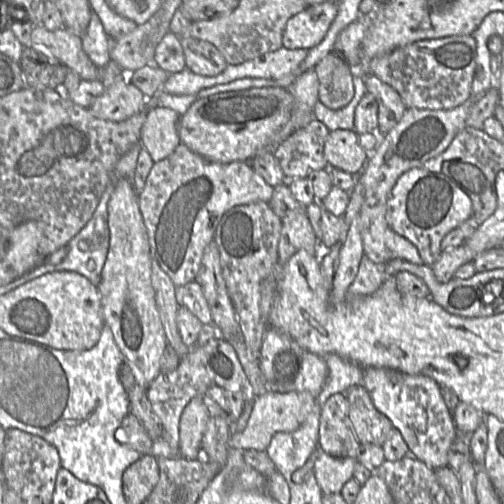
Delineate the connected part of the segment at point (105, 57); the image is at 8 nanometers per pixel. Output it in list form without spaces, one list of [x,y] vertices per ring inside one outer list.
[[[92,9],[89,24],[81,40],[83,51],[94,65],[102,67],[111,60],[111,39],[106,34],[99,17]]]

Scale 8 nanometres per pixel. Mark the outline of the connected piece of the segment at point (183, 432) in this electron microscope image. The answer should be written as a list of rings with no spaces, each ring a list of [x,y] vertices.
[[[202,396],[194,397],[184,408],[179,423],[179,455],[188,460],[202,456],[202,439],[210,414]]]

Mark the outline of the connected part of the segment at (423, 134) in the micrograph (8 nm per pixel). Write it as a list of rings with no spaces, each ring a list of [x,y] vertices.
[[[475,98],[450,110],[407,108],[399,123],[386,135],[378,136],[379,145],[370,155],[367,164],[357,176],[364,187],[365,197],[359,217],[364,254],[373,262],[385,265],[400,258],[422,264],[417,247],[394,232],[386,221],[387,202],[397,180],[412,168],[423,167],[426,161],[443,153],[454,137],[467,126],[466,120]]]

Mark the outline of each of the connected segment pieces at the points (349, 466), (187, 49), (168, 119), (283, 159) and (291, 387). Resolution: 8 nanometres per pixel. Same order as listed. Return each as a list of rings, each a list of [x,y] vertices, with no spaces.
[[[318,451],[313,472],[322,493],[340,493],[343,485],[353,478],[356,458],[336,458]]]
[[[182,36],[180,44],[185,56],[185,68],[195,74],[215,76],[227,66],[224,57],[210,42],[191,36]]]
[[[149,107],[141,130],[141,144],[153,162],[168,157],[180,144],[178,121],[180,115],[168,107]]]
[[[313,119],[274,148],[273,156],[287,181],[307,178],[310,172],[329,168],[324,157],[324,144],[329,133],[321,121]]]
[[[272,327],[267,329],[264,336],[260,358],[248,349],[243,340],[230,344],[236,351],[247,376],[247,390],[254,396],[267,391],[280,393],[307,391],[316,398],[326,381],[328,367],[325,358],[304,350],[288,335]]]

